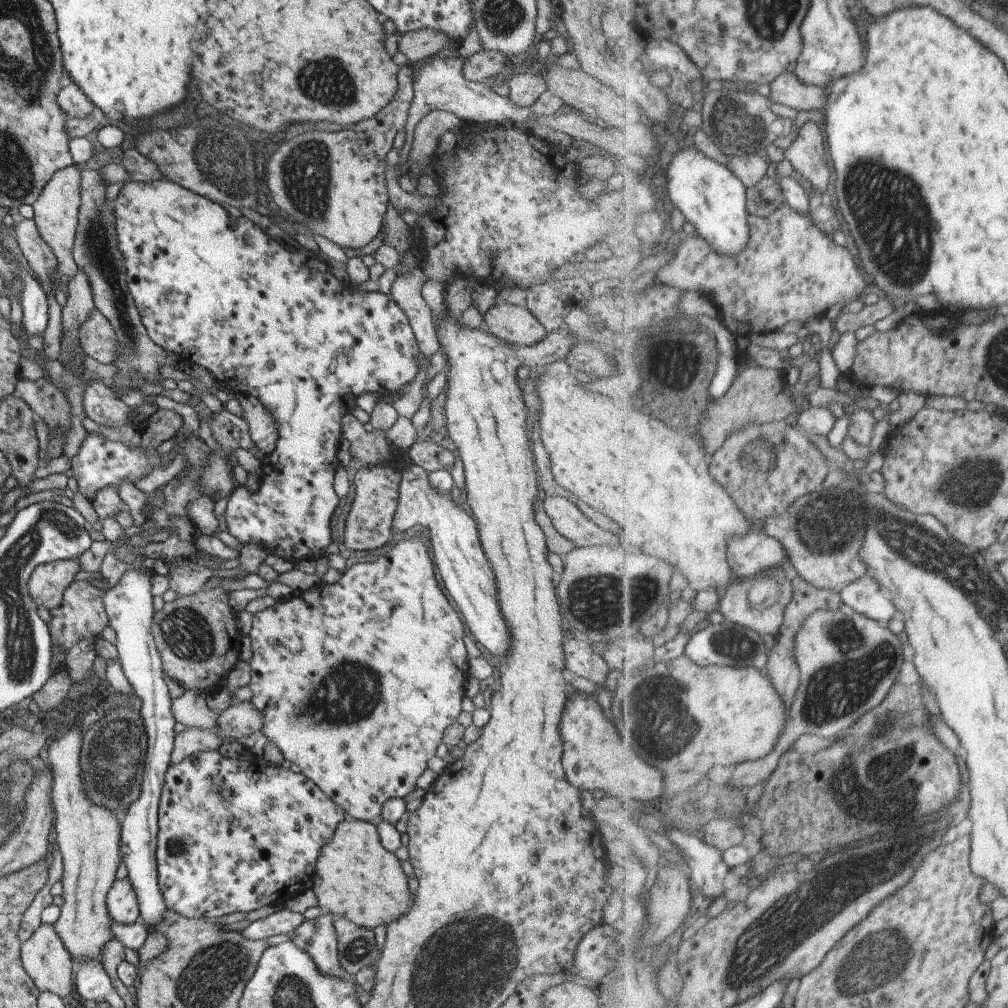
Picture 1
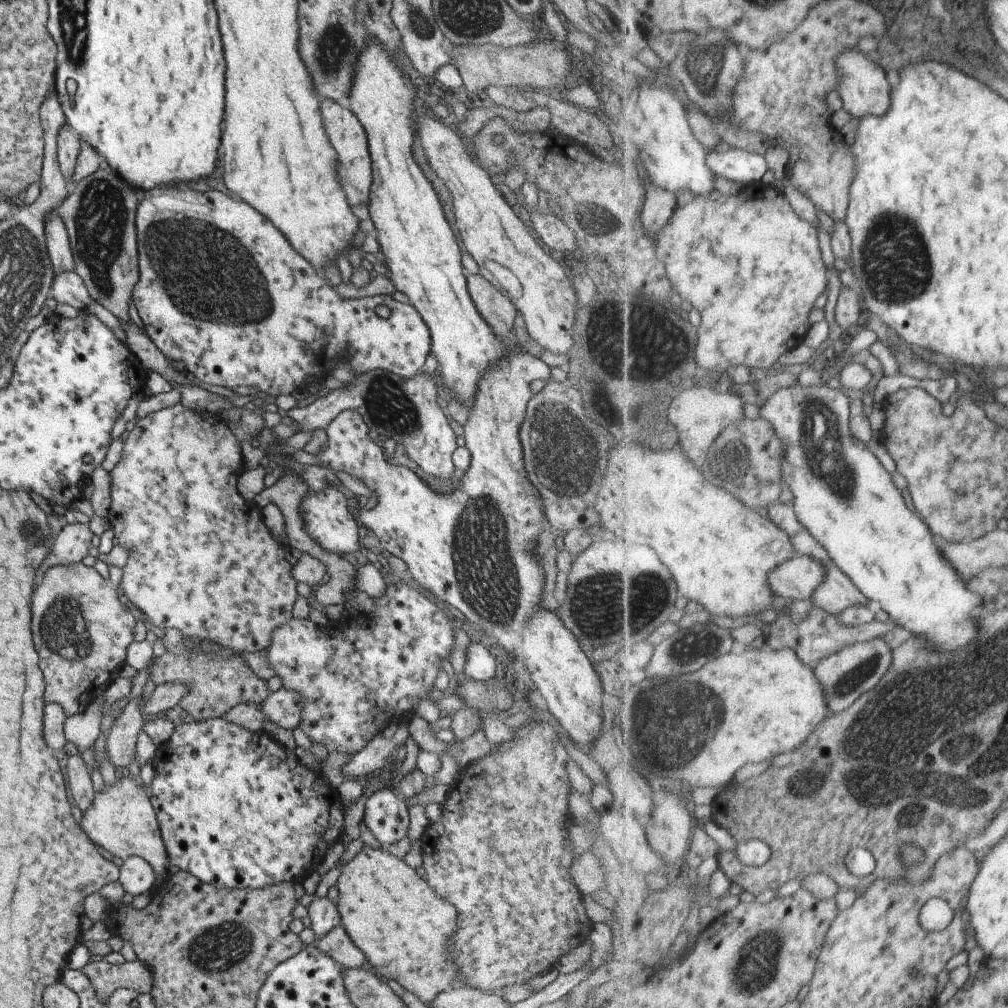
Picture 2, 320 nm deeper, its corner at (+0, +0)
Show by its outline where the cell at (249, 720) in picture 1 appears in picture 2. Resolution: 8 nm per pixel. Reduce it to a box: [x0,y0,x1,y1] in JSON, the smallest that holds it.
[260,687,302,729]

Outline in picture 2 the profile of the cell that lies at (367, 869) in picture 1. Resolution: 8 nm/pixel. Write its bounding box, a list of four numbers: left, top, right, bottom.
[335,846,462,1006]

